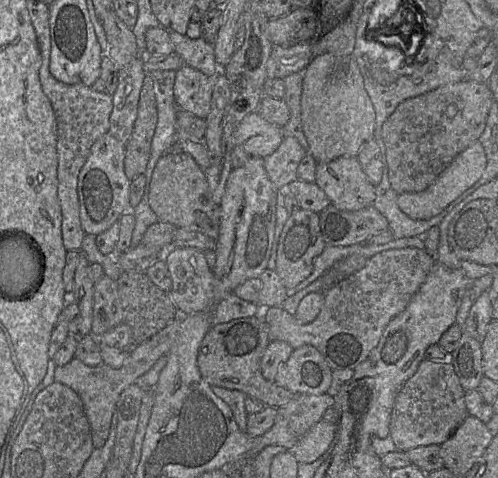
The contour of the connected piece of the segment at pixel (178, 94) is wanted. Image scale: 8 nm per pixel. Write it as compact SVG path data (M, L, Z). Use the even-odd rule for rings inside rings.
M188 65L176 70L174 97L178 108L205 119L210 112L212 79Z

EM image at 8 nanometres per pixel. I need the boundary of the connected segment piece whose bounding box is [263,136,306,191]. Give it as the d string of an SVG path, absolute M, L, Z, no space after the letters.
M285 136L277 150L263 158L266 173L279 191L298 179L297 167L305 155L306 150L296 138Z

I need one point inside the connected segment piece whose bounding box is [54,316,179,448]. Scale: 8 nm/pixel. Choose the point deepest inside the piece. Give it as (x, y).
(98, 387)

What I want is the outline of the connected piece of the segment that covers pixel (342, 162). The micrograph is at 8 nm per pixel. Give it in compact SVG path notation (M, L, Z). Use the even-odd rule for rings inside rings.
M354 156L317 163L314 182L340 210L356 211L372 205L375 199L375 186Z

